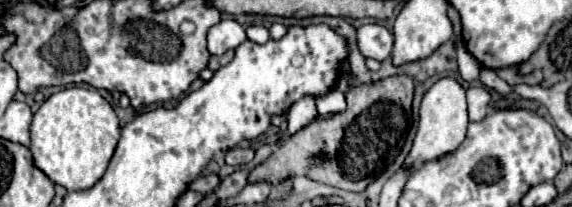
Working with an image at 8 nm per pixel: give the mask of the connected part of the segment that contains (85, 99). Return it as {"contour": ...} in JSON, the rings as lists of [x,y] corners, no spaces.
{"contour":[[[65,88],[49,96],[33,114],[31,154],[35,166],[55,184],[67,190],[91,188],[107,170],[119,140],[119,120],[111,104],[89,88]]]}

